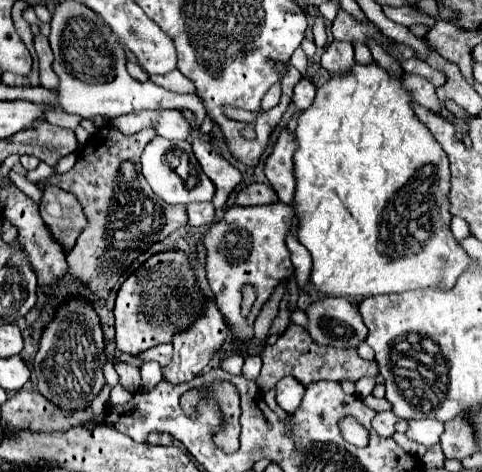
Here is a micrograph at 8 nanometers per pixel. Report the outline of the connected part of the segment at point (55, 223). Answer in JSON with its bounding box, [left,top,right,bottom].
[37,183,87,251]

